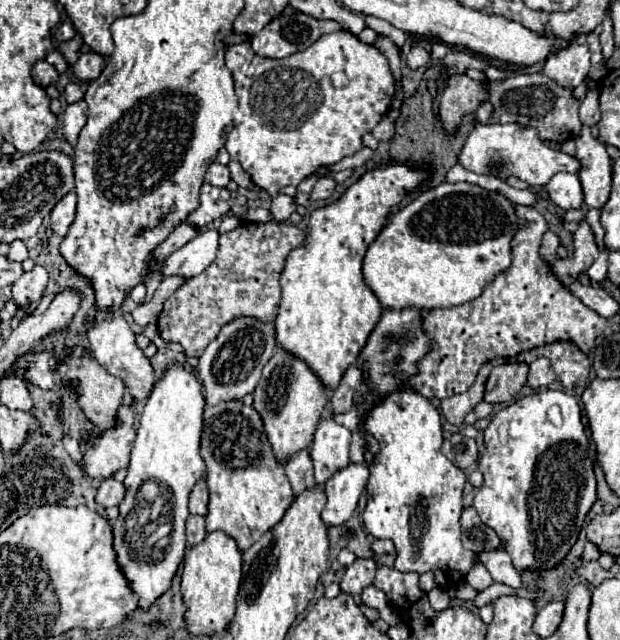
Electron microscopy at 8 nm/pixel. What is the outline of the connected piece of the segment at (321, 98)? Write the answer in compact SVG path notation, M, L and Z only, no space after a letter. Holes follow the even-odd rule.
M347 30L323 34L323 36L321 36L317 42L313 42L307 50L295 52L295 54L291 54L291 56L287 56L287 58L279 58L279 60L257 56L251 48L250 40L247 40L241 42L241 44L235 44L235 46L229 46L229 48L227 48L227 52L225 52L225 64L227 64L227 68L229 68L231 74L233 74L233 80L235 80L235 94L237 94L237 98L239 98L239 110L243 112L241 122L235 124L235 126L227 132L225 148L227 148L229 156L231 156L231 160L237 160L237 162L243 166L243 170L253 178L253 182L255 182L257 186L261 186L265 192L269 192L271 196L275 196L283 186L289 186L289 184L291 184L291 186L297 186L303 178L315 174L321 166L331 166L331 164L339 162L341 158L353 156L357 150L361 150L361 148L363 148L363 136L365 136L367 132L371 132L371 130L381 122L383 114L389 112L391 100L393 100L393 96L395 96L395 78L393 78L393 74L391 74L391 68L389 68L387 58L385 58L375 46L361 42L355 34L351 34L351 32L347 32ZM339 70L345 72L345 74L353 74L349 86L347 86L347 88L341 88L341 90L333 88L331 82L329 82L329 74L339 72Z

